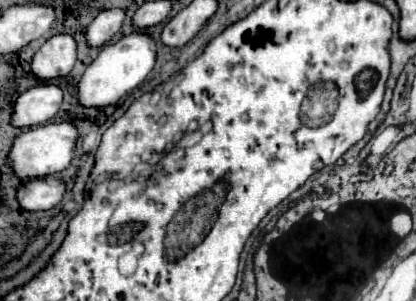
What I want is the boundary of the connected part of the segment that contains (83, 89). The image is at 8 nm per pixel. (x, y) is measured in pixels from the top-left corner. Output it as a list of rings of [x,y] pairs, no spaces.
[[[134,31],[124,35],[120,41],[106,45],[100,55],[88,65],[84,71],[80,83],[78,83],[78,99],[84,107],[106,107],[114,105],[122,95],[136,89],[148,73],[154,69],[156,63],[156,51],[154,51],[154,39],[146,33]]]

